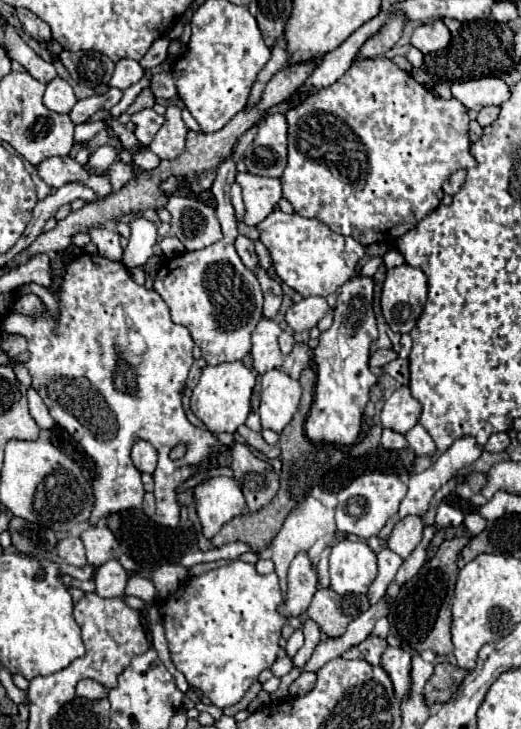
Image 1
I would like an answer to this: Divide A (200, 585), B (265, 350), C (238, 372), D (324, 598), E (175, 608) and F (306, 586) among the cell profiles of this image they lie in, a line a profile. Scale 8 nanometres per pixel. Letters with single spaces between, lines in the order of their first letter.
A E
B
C
D
F

